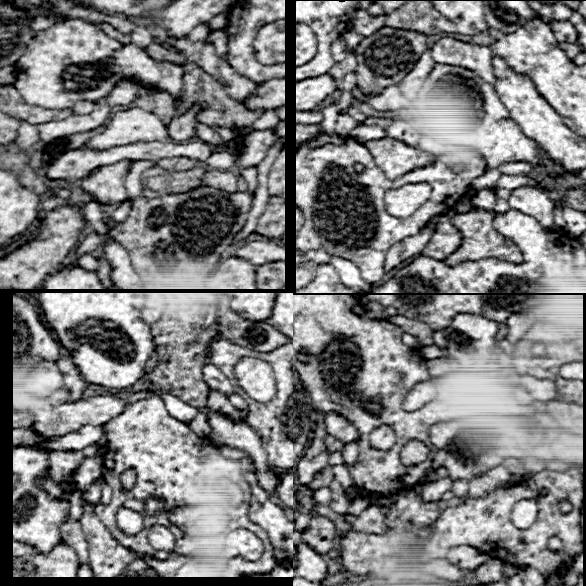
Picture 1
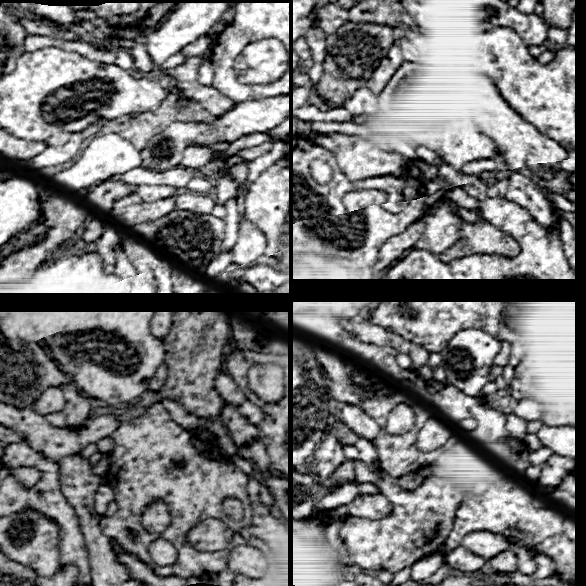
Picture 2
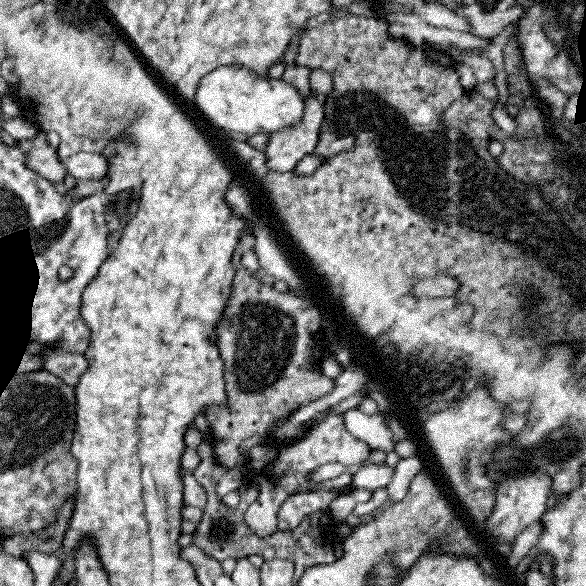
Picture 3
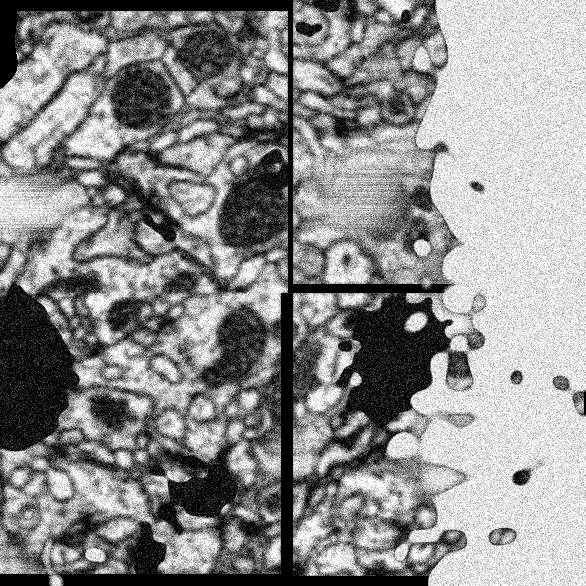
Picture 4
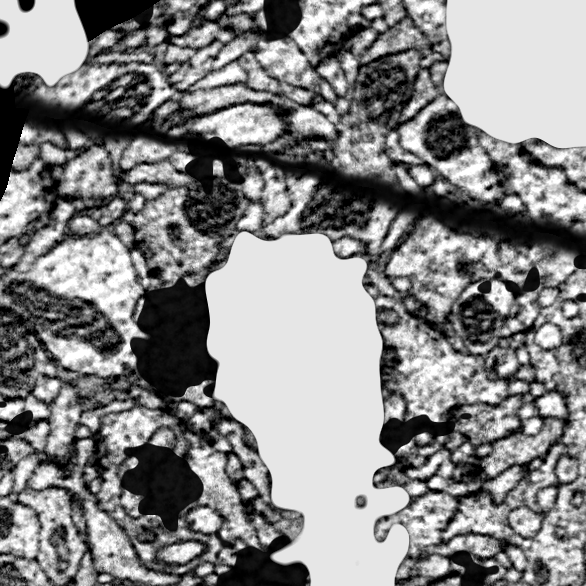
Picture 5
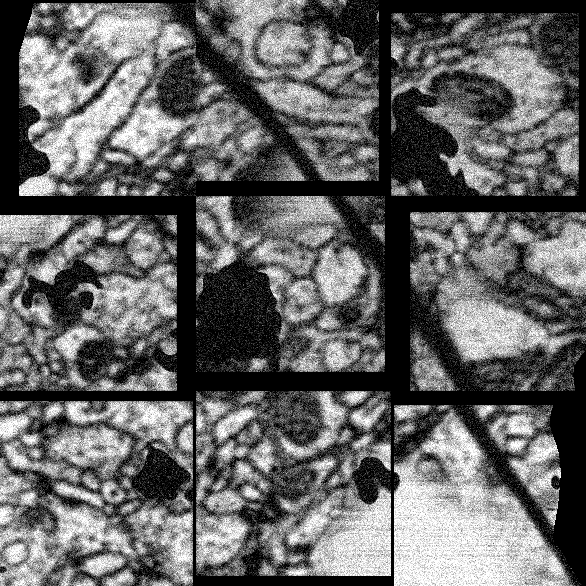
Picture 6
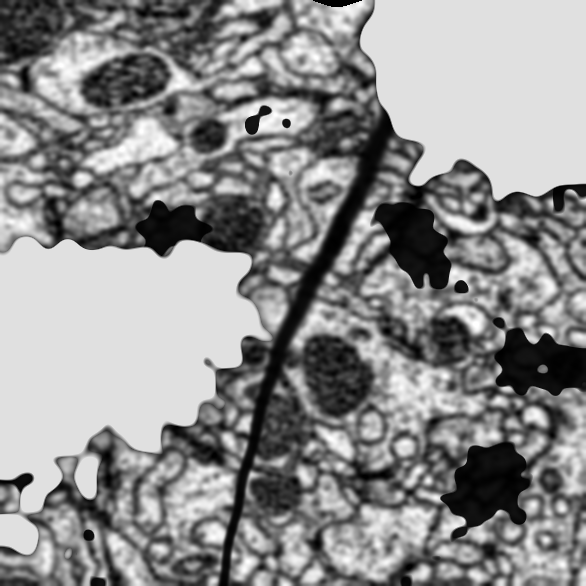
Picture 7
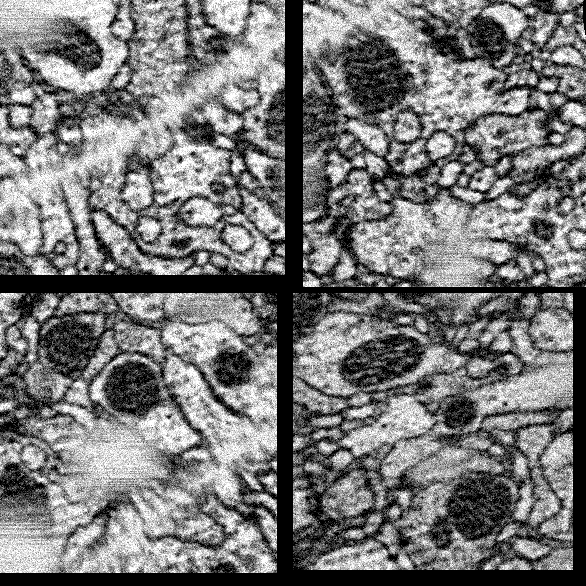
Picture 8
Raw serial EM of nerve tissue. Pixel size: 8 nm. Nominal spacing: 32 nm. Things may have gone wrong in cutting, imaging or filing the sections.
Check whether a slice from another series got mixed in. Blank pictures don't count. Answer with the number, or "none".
3

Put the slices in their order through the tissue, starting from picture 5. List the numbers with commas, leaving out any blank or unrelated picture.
5, 7, 8, 6, 2, 4, 1

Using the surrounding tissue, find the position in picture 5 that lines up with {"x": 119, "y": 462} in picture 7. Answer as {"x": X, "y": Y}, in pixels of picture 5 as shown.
{"x": 109, "y": 442}

